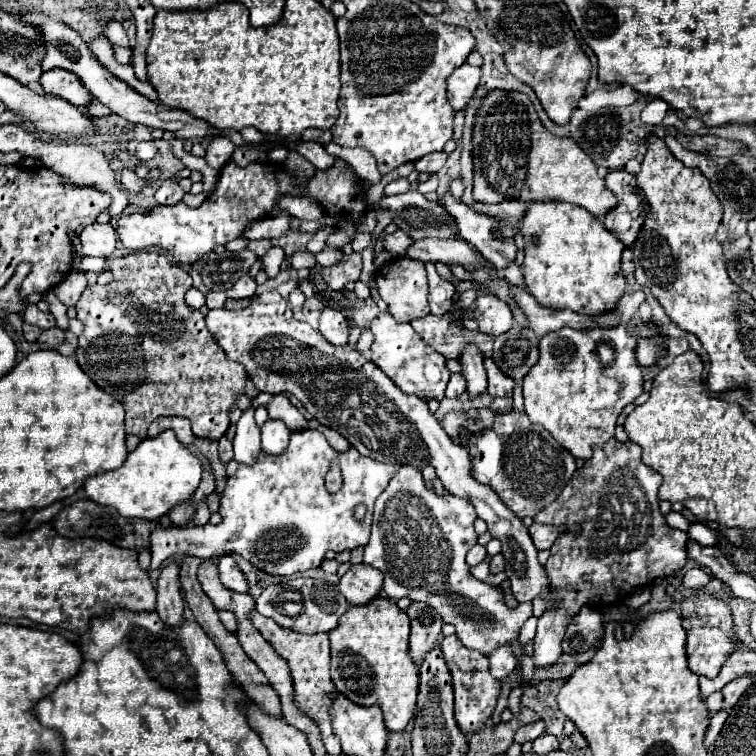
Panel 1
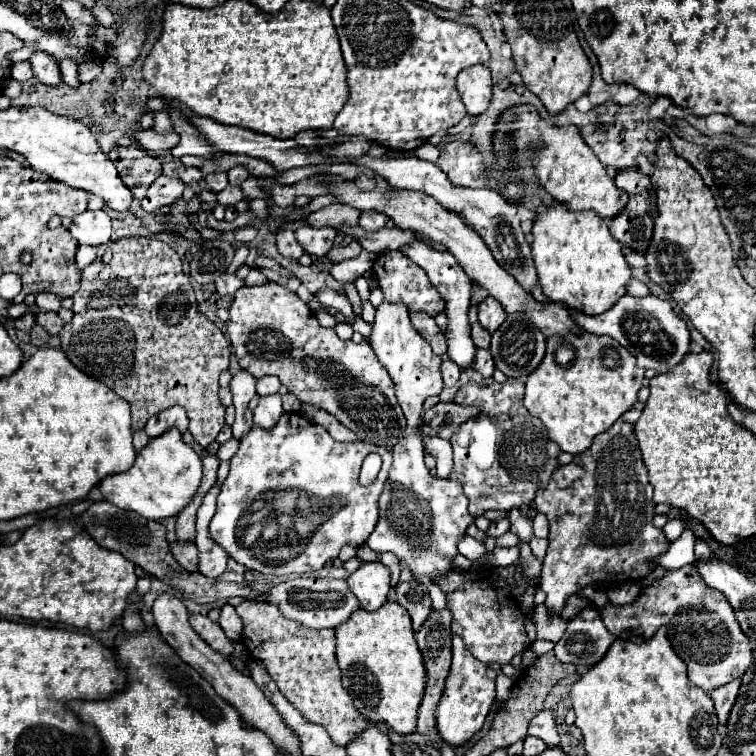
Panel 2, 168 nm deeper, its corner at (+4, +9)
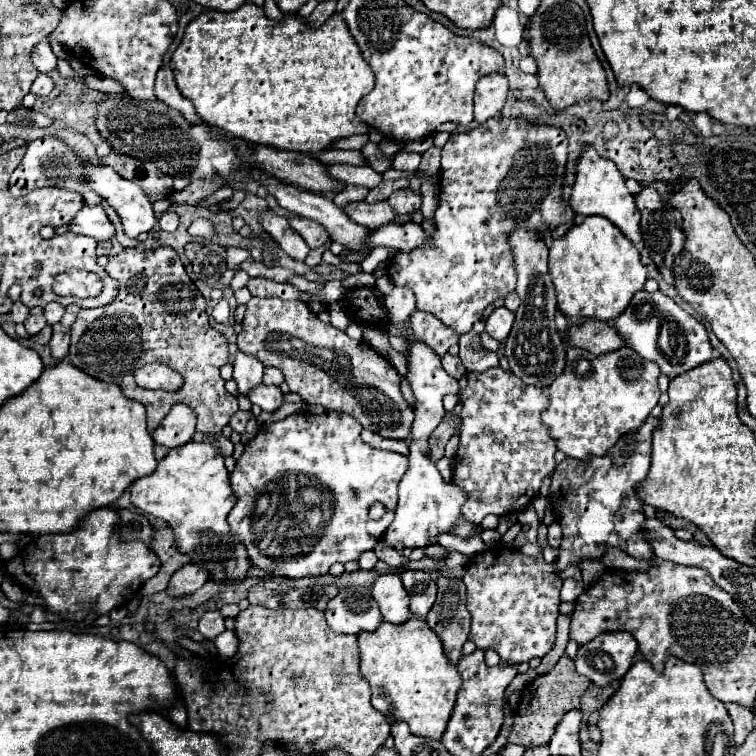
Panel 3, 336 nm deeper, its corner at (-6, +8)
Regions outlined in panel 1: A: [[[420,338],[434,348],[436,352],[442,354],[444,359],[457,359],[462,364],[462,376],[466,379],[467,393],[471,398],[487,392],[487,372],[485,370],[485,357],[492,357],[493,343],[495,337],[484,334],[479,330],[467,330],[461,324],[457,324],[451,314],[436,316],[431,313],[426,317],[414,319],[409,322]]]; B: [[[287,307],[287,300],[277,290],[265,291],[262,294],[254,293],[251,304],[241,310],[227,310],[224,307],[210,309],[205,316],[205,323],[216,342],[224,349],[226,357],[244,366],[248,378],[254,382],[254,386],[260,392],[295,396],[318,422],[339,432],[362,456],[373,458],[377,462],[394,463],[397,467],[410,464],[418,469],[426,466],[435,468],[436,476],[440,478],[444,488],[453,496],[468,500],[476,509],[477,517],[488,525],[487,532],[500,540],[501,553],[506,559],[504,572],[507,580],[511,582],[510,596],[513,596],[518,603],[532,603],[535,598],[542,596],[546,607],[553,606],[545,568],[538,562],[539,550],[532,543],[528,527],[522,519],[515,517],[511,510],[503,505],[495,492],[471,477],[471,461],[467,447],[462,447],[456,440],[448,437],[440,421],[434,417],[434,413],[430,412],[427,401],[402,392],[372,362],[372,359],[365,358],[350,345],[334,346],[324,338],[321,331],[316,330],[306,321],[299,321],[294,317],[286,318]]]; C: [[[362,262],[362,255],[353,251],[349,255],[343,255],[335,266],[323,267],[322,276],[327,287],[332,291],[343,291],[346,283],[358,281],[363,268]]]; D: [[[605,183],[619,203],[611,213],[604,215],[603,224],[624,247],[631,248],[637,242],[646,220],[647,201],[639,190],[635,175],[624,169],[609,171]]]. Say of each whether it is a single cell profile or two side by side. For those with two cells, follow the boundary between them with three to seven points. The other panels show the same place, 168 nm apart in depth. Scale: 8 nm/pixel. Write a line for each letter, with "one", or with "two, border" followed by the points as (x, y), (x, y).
A: two, border (485, 356), (474, 343), (467, 343), (461, 349), (458, 357)
B: one
C: one
D: one

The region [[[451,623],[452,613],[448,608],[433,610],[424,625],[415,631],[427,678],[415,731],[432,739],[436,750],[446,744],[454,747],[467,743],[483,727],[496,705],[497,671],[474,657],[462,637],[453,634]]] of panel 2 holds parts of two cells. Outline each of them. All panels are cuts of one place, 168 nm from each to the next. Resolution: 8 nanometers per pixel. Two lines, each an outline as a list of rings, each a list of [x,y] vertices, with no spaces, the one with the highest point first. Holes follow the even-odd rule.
[[[444,608],[442,611],[433,610],[430,612],[430,616],[426,618],[424,625],[415,631],[415,641],[423,657],[427,678],[422,701],[417,711],[417,726],[415,731],[419,734],[421,733],[424,737],[428,737],[428,739],[432,739],[433,747],[436,750],[440,749],[442,745],[447,744],[439,736],[438,728],[435,726],[435,710],[438,708],[451,667],[453,636],[451,623],[452,613],[448,608]]]
[[[453,634],[450,672],[435,710],[435,726],[445,743],[453,747],[465,744],[483,727],[486,717],[496,705],[496,677],[497,671],[476,659],[462,637]]]

